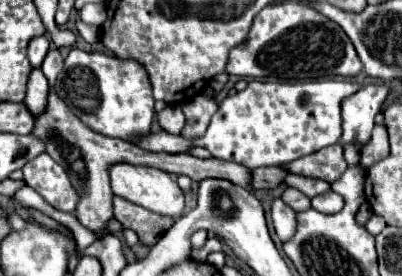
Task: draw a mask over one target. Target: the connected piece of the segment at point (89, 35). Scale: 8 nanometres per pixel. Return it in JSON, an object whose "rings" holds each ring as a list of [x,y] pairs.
{"rings":[[[77,16],[76,27],[80,36],[88,43],[93,44],[100,40],[99,30],[95,27],[89,27],[81,21],[80,16]]]}

